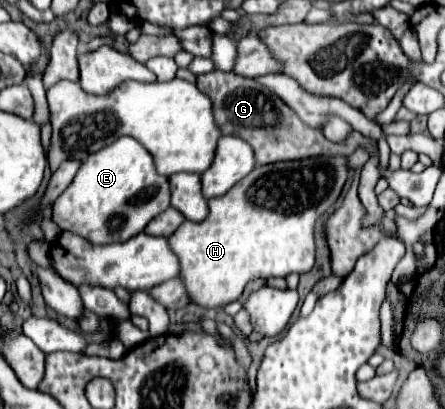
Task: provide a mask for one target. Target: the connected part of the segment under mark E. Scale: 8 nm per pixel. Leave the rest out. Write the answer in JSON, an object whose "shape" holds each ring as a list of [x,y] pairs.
{"shape":[[[120,137],[112,145],[92,153],[76,173],[76,179],[70,187],[54,201],[52,219],[60,229],[68,229],[76,235],[90,239],[92,243],[116,243],[126,241],[140,231],[166,207],[170,205],[170,183],[166,175],[160,175],[154,165],[154,157],[148,153],[144,145],[140,145],[134,137]]]}

